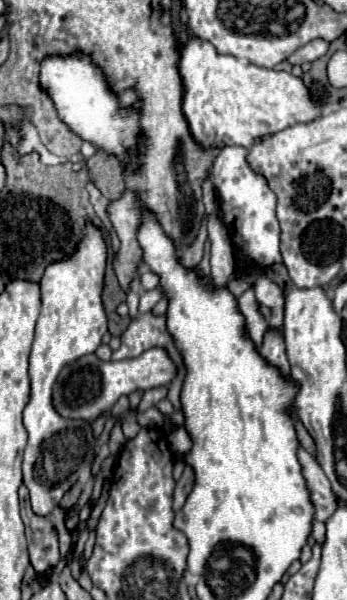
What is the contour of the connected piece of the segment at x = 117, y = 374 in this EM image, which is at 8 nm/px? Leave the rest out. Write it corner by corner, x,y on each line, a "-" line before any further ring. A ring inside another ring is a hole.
149,349
137,359
129,361
99,361
95,355
85,355
75,363
67,365
53,387
53,405
63,417
93,421
99,413
111,411
121,395
131,391
145,391
159,385
169,385
177,375
177,367
165,349

